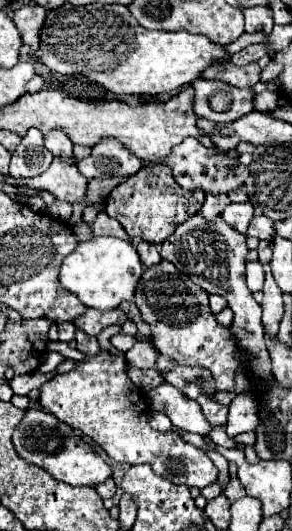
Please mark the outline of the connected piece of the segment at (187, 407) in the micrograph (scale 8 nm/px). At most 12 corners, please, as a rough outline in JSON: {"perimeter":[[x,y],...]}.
{"perimeter":[[167,382],[147,392],[149,408],[175,428],[207,434],[201,406]]}

